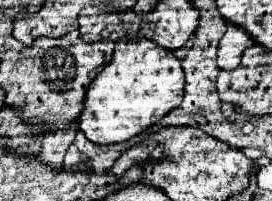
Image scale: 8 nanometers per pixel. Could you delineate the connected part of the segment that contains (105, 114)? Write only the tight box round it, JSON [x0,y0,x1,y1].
[80,38,184,144]

